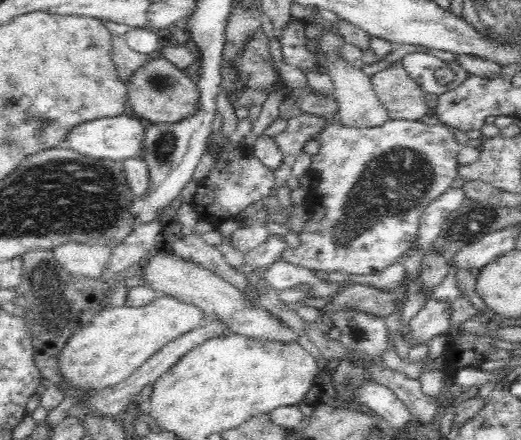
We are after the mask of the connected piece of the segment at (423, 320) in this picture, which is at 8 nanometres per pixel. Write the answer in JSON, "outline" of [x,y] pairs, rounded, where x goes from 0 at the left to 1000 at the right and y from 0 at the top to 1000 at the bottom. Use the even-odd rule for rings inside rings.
{"outline":[[[827,677],[827,689],[781,734],[781,761],[774,761],[777,784],[787,793],[823,786],[831,766],[864,755],[866,693]]]}

